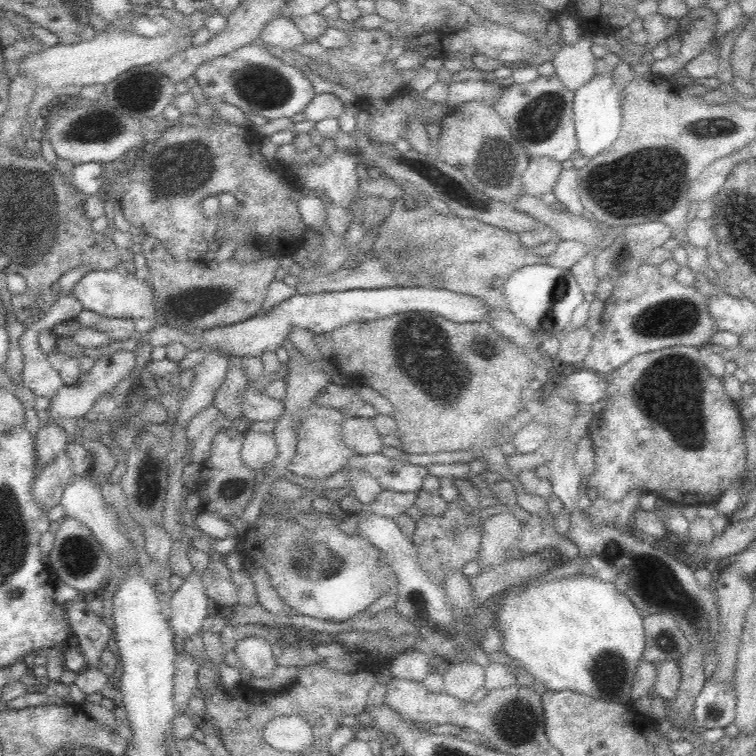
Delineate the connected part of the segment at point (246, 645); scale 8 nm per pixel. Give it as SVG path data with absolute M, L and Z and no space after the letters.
M240 635L235 646L236 665L251 671L254 678L269 678L277 666L271 645L264 638Z

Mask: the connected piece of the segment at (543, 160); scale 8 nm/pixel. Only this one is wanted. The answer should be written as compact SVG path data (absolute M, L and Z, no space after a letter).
M548 157L530 158L521 176L524 193L542 197L545 193L553 192L554 184L565 166Z

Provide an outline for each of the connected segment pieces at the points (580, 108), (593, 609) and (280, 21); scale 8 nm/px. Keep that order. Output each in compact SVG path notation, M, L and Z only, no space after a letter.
M612 73L603 75L595 74L584 86L575 90L575 96L573 98L573 119L578 141L577 154L578 156L588 157L588 160L602 153L606 148L610 148L610 144L620 134L620 122L622 122L622 113L620 113L620 106L622 106L622 87L624 87L626 79L620 78L620 81L614 83L612 81L613 76Z
M561 568L550 574L543 575L539 580L529 581L504 593L504 598L500 598L494 622L501 637L499 652L506 656L508 661L524 666L524 670L529 673L532 681L538 680L542 682L548 691L575 691L584 695L592 695L596 699L613 702L621 702L624 696L629 698L637 670L636 666L638 666L638 662L642 661L642 652L644 652L644 646L646 646L646 633L644 632L643 619L640 616L639 610L636 609L634 603L625 594L622 594L616 588L614 583L604 582L592 574L586 575L582 572L579 574L569 573Z
M284 15L268 22L260 30L258 40L263 42L267 48L271 46L283 48L287 55L294 54L294 48L306 43L306 37L304 37L302 31L294 24L292 19Z

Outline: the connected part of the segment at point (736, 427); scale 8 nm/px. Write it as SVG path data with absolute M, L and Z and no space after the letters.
M672 346L668 349L656 350L656 352L637 355L628 363L620 366L608 377L609 395L605 409L595 414L587 428L587 435L592 439L595 450L594 472L590 474L588 487L594 488L598 498L604 498L608 502L619 502L631 490L656 493L662 501L671 502L678 506L700 506L701 504L715 504L737 480L746 479L746 443L744 439L744 417L740 416L738 404L724 393L724 385L720 377L709 372L704 364L698 347Z

